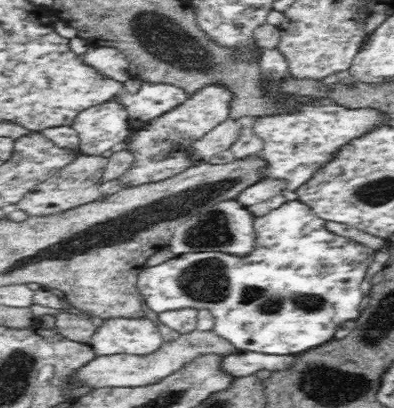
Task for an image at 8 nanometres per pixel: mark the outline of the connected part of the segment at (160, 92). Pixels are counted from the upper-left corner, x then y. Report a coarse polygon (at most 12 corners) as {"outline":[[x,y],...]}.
{"outline":[[143,82],[112,96],[132,132],[172,112],[189,96],[171,84]]}

